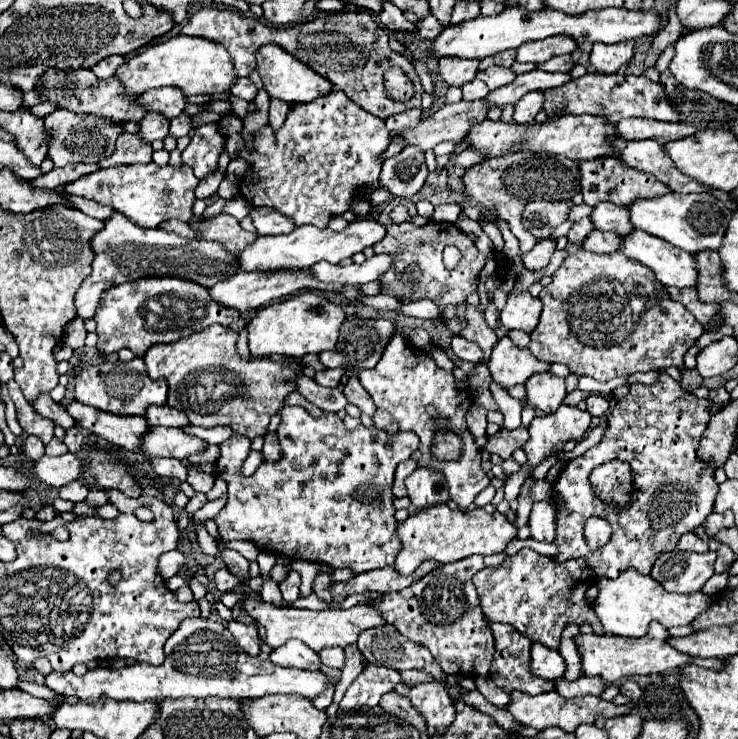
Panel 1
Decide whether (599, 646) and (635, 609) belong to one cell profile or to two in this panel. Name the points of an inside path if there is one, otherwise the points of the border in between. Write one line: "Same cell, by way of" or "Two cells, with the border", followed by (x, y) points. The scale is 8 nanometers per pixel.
Two cells, with the border (606, 634), (636, 638), (644, 637), (649, 632), (650, 624), (652, 622), (659, 622), (661, 623), (661, 625), (664, 625), (666, 628), (668, 628)

